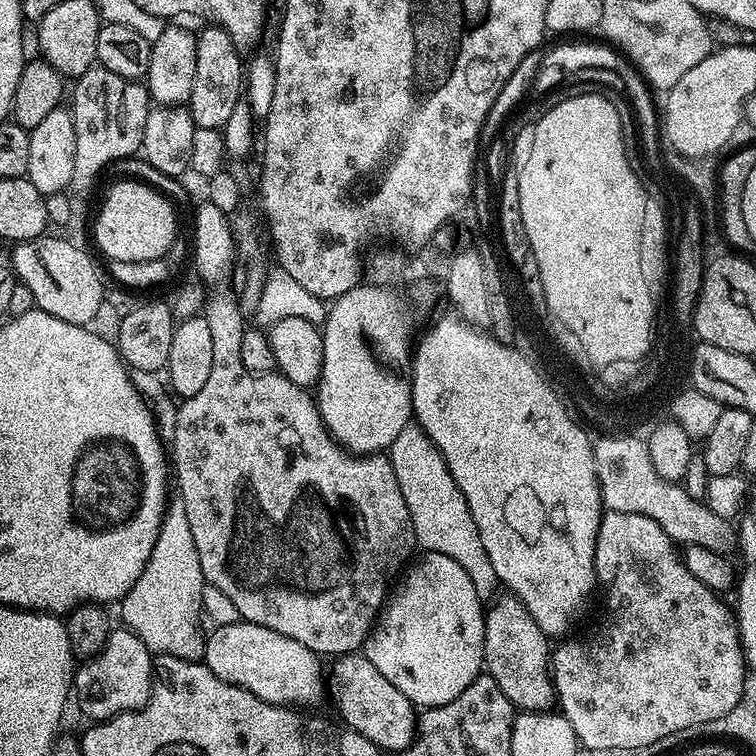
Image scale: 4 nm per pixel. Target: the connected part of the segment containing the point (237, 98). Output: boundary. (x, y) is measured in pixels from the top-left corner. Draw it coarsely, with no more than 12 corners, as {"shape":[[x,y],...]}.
{"shape":[[224,28],[196,32],[188,113],[221,130],[242,102],[246,64]]}

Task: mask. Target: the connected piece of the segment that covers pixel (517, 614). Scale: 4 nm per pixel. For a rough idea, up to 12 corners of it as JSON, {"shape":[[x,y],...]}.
{"shape":[[519,599],[485,611],[487,675],[519,711],[555,703],[551,645]]}

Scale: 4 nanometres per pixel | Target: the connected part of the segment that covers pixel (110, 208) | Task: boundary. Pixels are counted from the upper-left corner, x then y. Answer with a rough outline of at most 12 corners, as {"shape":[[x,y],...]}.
{"shape":[[117,179],[96,216],[109,261],[164,260],[173,201]]}

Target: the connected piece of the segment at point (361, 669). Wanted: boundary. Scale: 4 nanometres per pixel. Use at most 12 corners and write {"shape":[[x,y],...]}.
{"shape":[[363,654],[331,661],[339,719],[385,753],[417,709]]}

